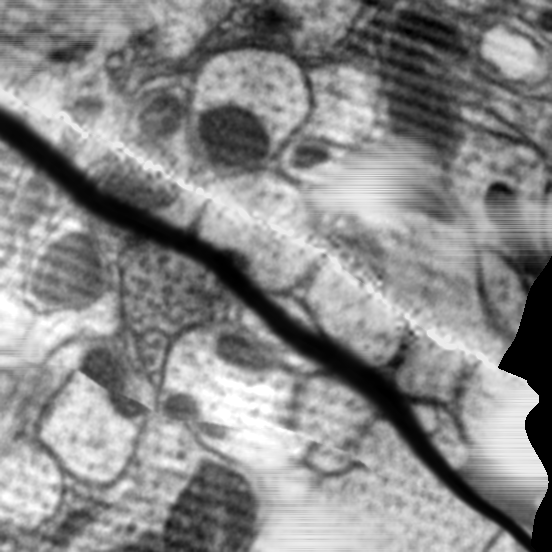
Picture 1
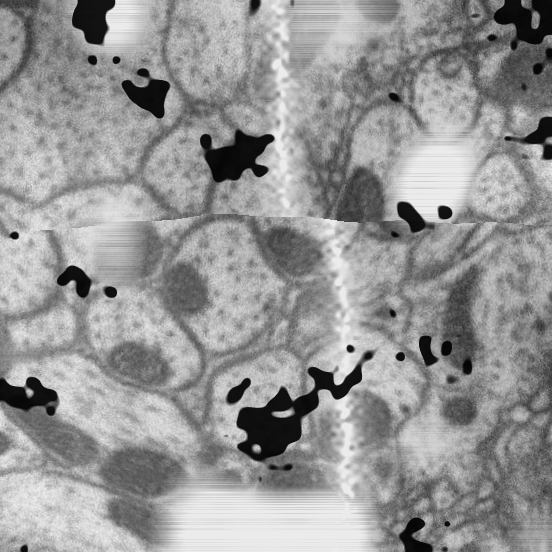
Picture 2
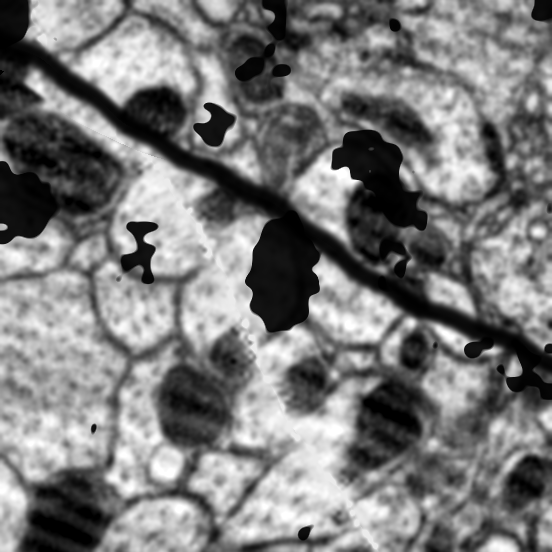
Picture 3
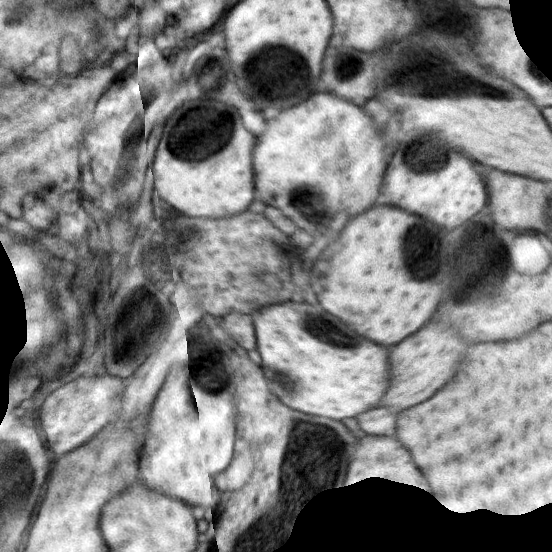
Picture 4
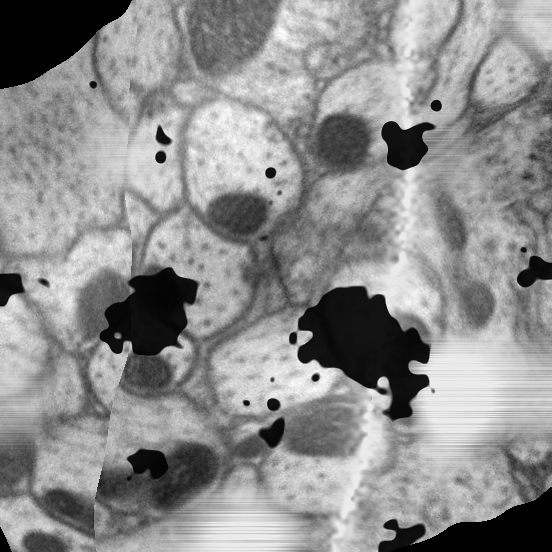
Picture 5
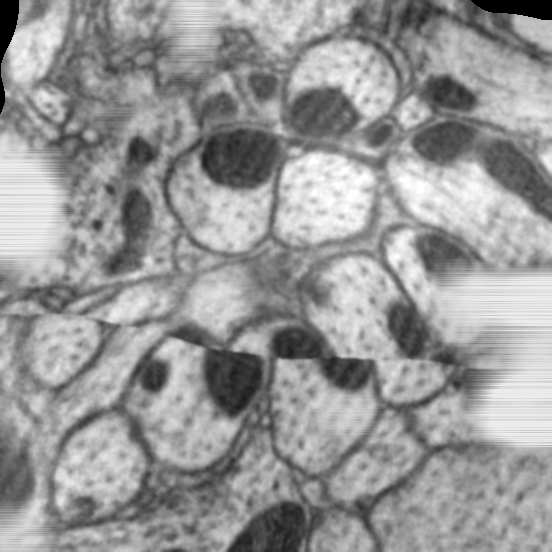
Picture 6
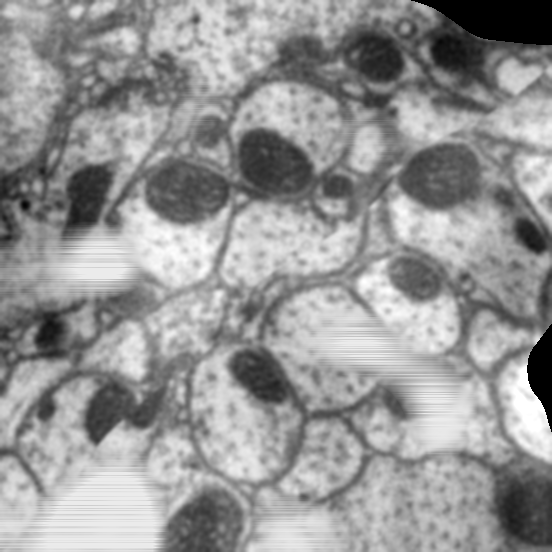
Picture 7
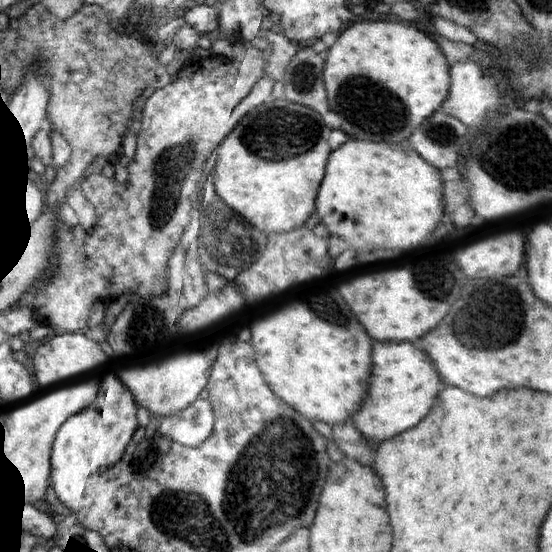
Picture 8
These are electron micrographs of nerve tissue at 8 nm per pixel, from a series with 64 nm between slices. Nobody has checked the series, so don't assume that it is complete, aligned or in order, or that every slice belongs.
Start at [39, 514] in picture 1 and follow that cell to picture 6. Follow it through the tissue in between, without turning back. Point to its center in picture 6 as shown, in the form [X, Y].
[100, 469]

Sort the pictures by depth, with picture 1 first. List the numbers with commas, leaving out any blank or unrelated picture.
1, 4, 3, 8, 7, 5, 2, 6

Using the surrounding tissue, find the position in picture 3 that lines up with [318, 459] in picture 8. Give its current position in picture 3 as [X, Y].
[80, 211]

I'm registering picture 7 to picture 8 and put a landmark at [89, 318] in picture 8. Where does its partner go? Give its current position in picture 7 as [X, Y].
[0, 326]

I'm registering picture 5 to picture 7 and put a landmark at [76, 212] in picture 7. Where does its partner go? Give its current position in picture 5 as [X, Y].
[467, 268]

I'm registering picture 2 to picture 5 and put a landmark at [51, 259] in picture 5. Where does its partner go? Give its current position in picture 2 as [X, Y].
[33, 197]

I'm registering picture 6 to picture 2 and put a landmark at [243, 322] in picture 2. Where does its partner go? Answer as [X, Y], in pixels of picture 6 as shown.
[344, 282]

